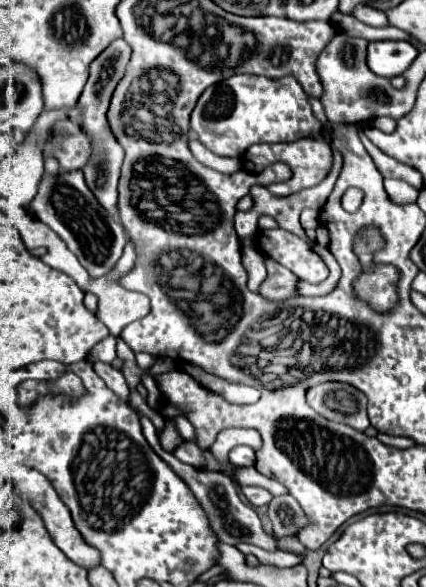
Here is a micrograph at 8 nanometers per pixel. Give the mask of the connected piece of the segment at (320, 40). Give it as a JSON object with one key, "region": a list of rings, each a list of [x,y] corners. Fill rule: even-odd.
{"region":[[[238,17],[238,25],[240,27],[264,27],[264,37],[260,37],[258,53],[252,55],[248,61],[244,61],[238,69],[234,69],[234,73],[254,73],[254,75],[266,75],[270,79],[294,75],[308,95],[312,97],[322,95],[324,89],[316,73],[316,59],[320,51],[338,33],[334,23],[330,21],[298,23],[292,19],[280,19],[280,17]]]}

